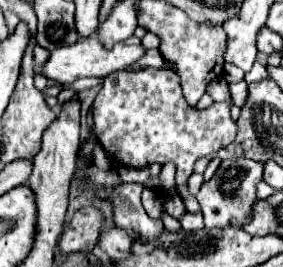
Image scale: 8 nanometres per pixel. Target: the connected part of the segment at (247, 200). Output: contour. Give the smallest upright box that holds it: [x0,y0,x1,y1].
[196,158,264,228]

